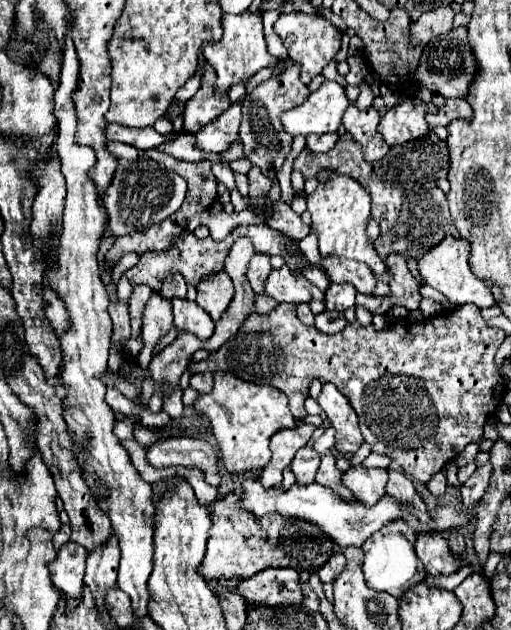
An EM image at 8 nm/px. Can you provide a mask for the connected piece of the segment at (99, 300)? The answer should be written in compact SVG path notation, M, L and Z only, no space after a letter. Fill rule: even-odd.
M67 22L65 32L65 50L63 50L63 70L61 84L55 90L55 118L59 122L57 136L57 152L61 156L61 172L67 180L67 196L63 210L63 234L59 240L59 270L47 270L47 278L51 288L63 298L69 314L71 314L71 330L61 340L63 350L63 366L61 366L61 382L67 390L63 398L63 418L67 422L67 430L73 442L73 456L81 466L81 476L85 484L91 488L99 508L109 516L113 530L119 538L121 546L121 562L119 562L119 578L117 584L123 592L131 596L131 604L135 614L147 614L149 590L147 578L153 568L153 490L151 484L141 480L139 472L131 464L127 450L121 446L119 438L113 434L115 412L105 402L105 384L101 376L107 374L107 360L111 348L111 330L113 322L109 318L109 296L105 284L99 276L97 252L99 242L105 232L107 210L101 194L97 192L95 182L89 178L89 170L95 168L97 156L91 146L81 146L75 142L77 132L77 110L73 102L73 92L79 84L79 58L71 40L71 22Z

